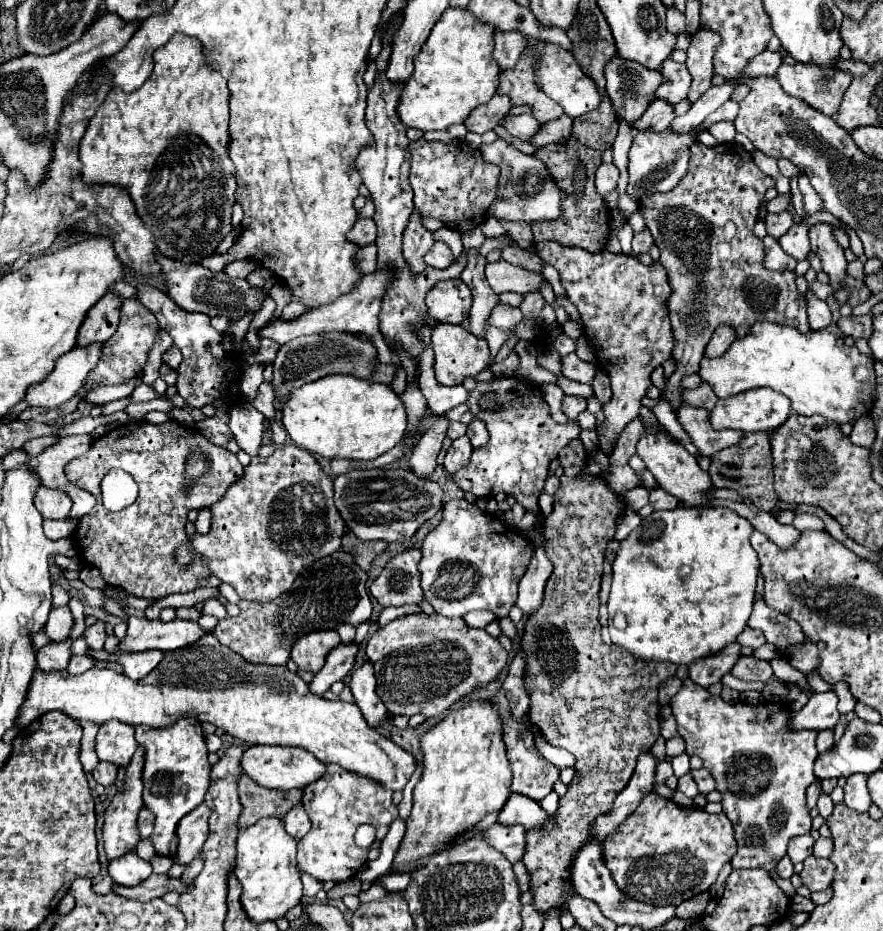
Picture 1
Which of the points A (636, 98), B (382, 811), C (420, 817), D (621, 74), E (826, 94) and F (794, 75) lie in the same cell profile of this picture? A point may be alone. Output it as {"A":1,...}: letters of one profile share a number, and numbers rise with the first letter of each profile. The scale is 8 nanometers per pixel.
{"A":1,"B":2,"C":3,"D":1,"E":4,"F":4}

